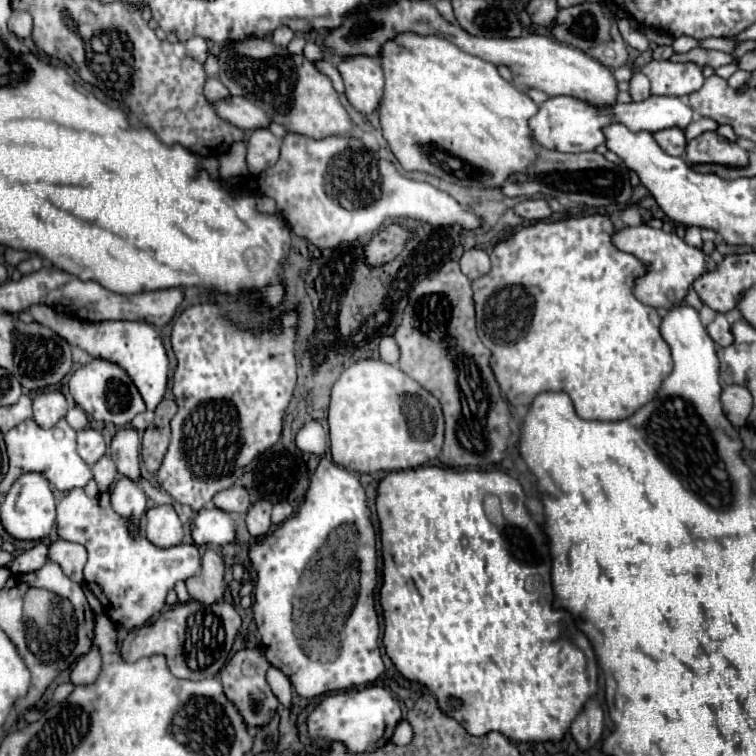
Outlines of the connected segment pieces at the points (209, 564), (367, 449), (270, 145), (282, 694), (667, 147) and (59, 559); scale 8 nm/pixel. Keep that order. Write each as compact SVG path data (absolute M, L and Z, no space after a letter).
M214 550L202 554L202 570L186 580L188 592L196 602L214 604L224 596L224 562Z
M362 360L342 372L332 386L328 426L334 462L360 474L436 462L444 442L440 402L398 366L382 360Z
M266 128L252 132L248 140L248 170L252 176L258 176L268 166L274 166L280 156L280 144L282 140Z
M274 666L268 668L266 678L268 678L268 684L270 684L274 696L280 700L280 704L290 706L290 700L292 700L292 686L290 686L290 680L288 680L278 668L274 668Z
M668 128L668 130L660 130L654 136L660 136L660 148L664 152L670 152L672 156L682 156L686 150L686 136L682 128Z
M56 540L48 546L48 558L56 564L60 564L60 568L64 570L64 574L82 584L84 578L82 578L82 568L86 564L86 548L82 544L74 544L74 542L68 542L68 540Z

